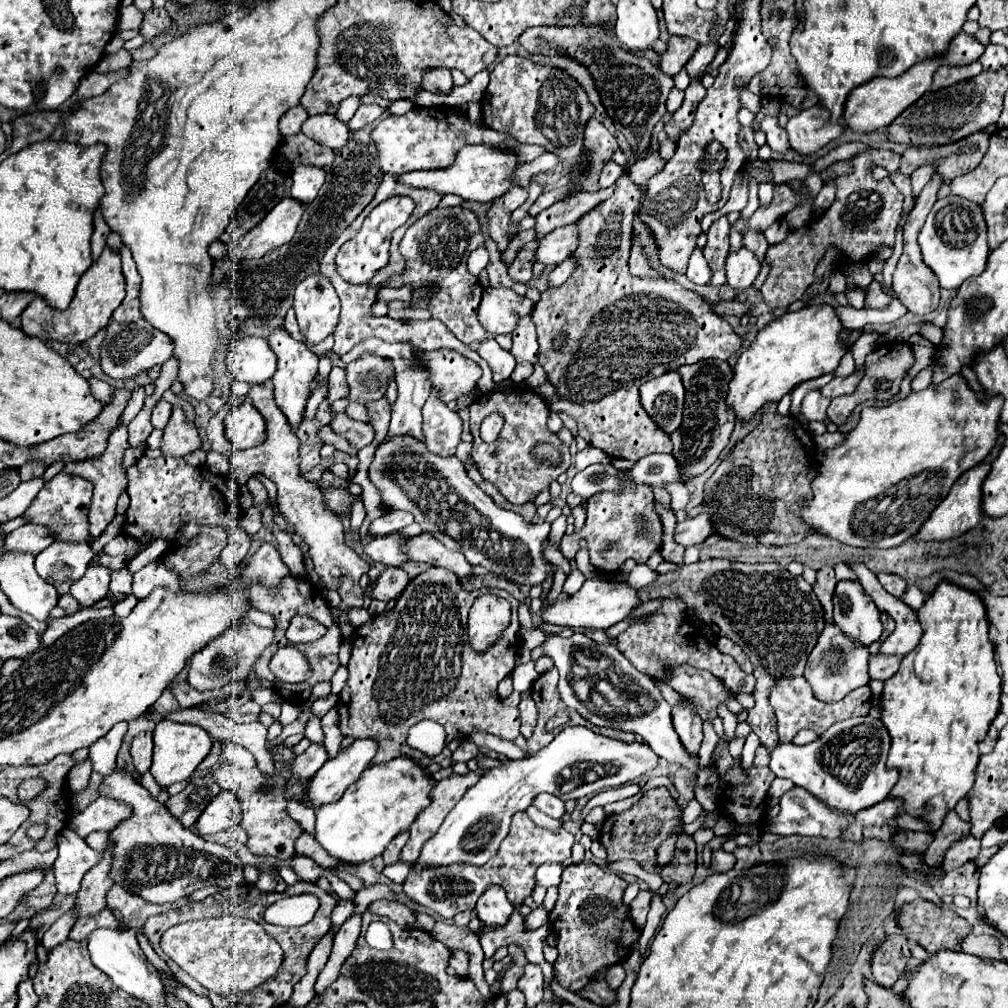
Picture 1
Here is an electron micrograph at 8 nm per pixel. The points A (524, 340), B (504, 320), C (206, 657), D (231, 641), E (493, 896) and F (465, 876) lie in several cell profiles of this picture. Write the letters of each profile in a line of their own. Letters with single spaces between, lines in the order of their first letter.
A
B
C D
E
F

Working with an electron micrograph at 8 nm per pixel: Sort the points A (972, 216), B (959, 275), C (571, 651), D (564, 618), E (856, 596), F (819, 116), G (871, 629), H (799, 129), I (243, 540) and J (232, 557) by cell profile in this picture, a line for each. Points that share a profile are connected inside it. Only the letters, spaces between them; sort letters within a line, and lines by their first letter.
A B
C
D
E G
F H
I J

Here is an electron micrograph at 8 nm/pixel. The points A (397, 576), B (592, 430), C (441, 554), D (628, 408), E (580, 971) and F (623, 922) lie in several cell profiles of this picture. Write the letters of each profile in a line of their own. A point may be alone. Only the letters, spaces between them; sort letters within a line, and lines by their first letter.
A
B D
C
E F

